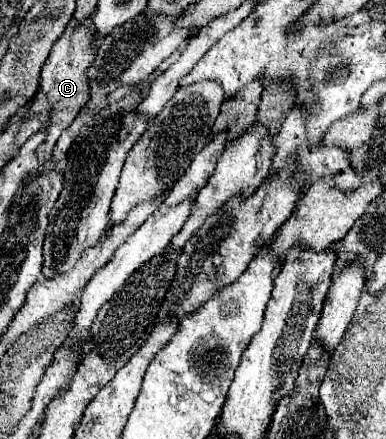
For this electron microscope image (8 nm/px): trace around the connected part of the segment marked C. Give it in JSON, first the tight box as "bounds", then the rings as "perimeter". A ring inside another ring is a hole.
{"bounds":[30,18,98,162],"perimeter":[[[72,18],[66,26],[66,32],[54,44],[54,48],[52,48],[52,52],[50,52],[50,56],[48,56],[44,68],[42,68],[40,90],[34,96],[34,100],[30,102],[30,112],[32,114],[46,112],[46,110],[52,112],[50,124],[46,128],[48,138],[38,148],[38,156],[40,156],[42,162],[52,160],[52,148],[54,148],[56,140],[72,124],[72,120],[78,116],[78,112],[88,104],[90,84],[88,84],[86,72],[96,58],[96,50],[98,50],[98,32],[96,32],[96,26],[94,26],[92,18],[88,18],[88,20],[74,20]]]}

